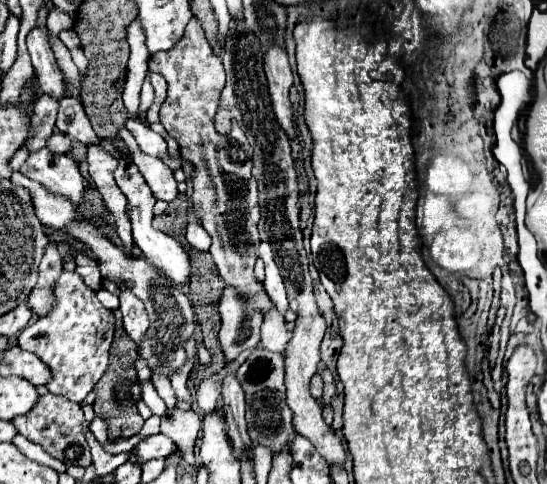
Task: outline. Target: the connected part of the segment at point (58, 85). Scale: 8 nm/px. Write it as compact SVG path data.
M32 28L28 38L28 52L32 56L32 66L38 76L38 88L40 94L48 94L54 100L66 98L66 88L64 88L64 76L56 64L54 52L50 50L50 44L46 40L46 28Z

